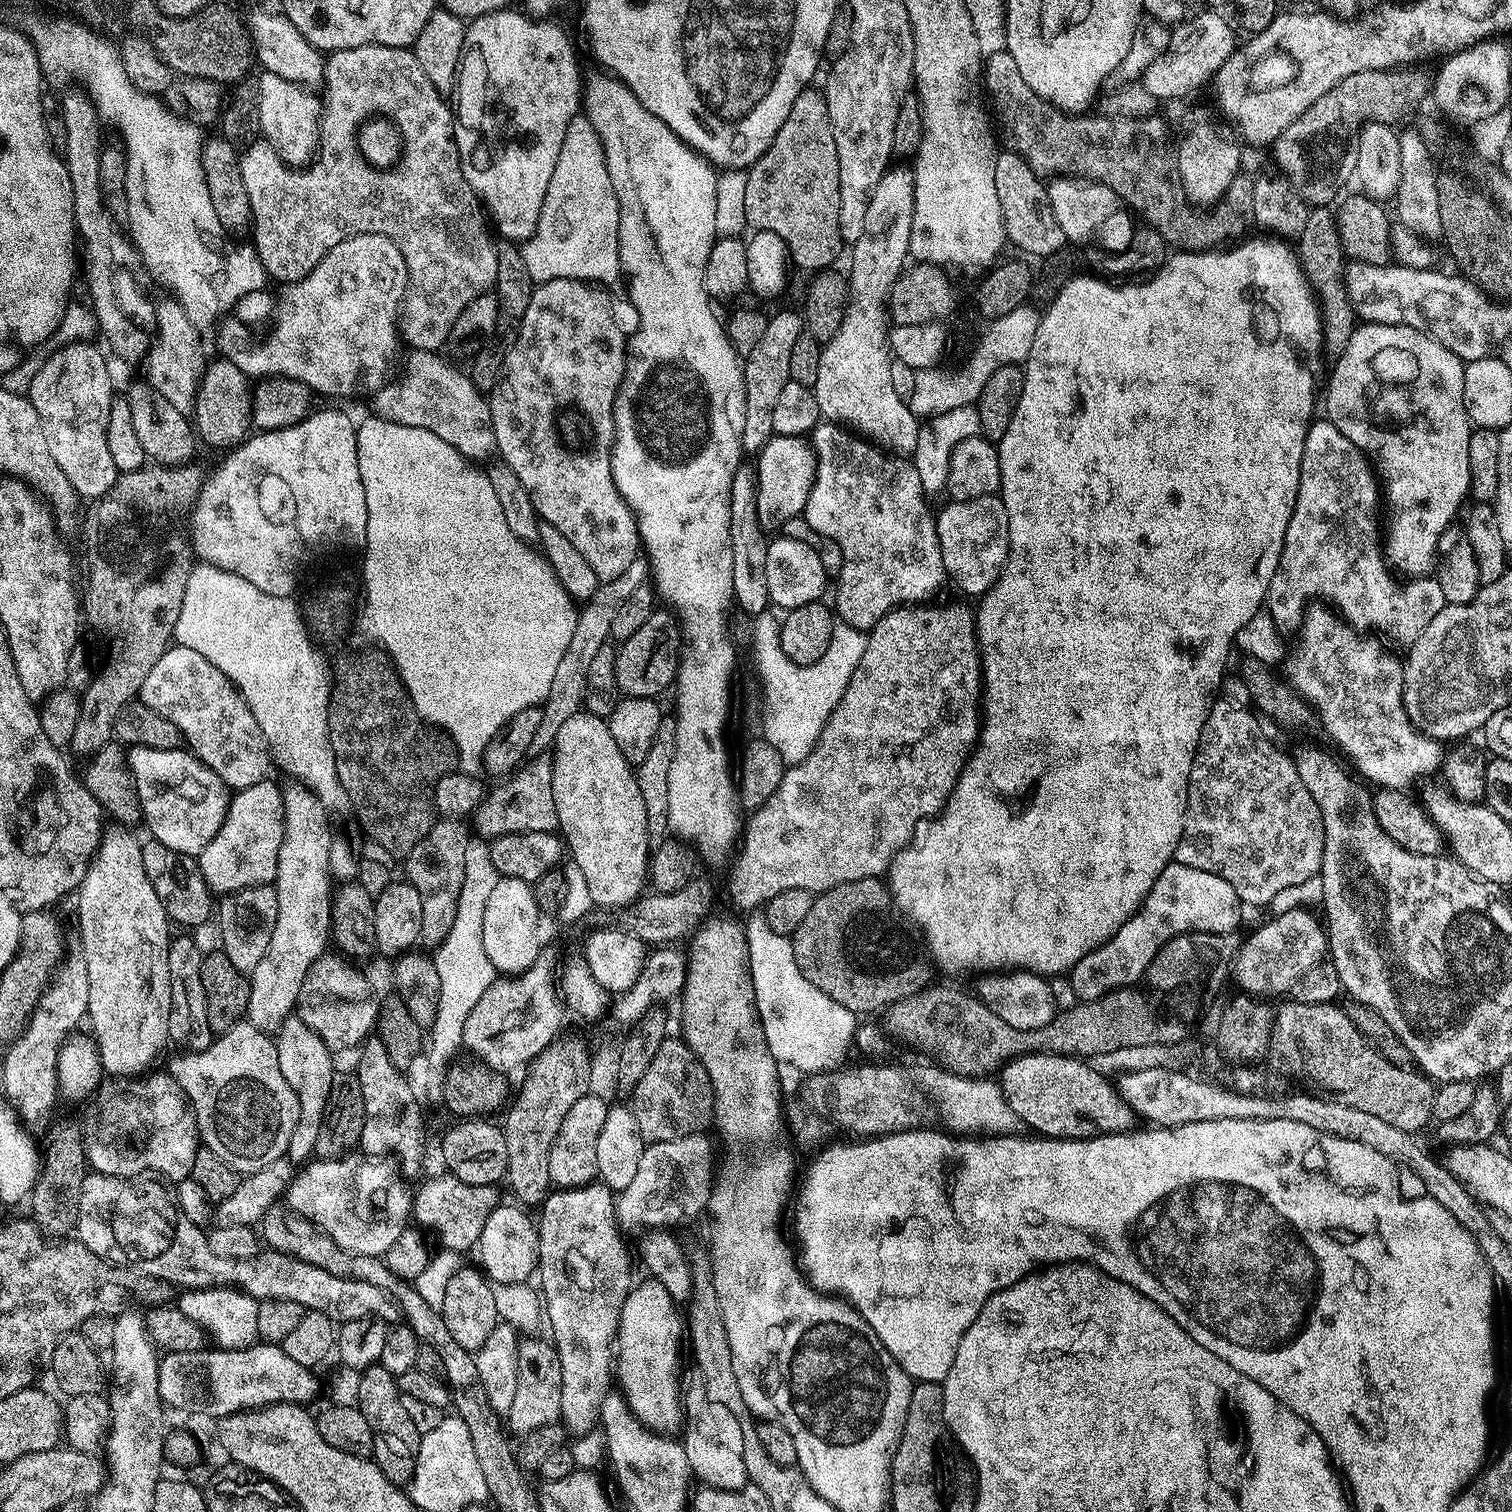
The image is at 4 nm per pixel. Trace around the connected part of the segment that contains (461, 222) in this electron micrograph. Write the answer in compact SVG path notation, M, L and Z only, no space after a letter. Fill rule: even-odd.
M363 44L362 46L354 46L346 50L338 50L327 57L322 82L324 86L328 86L328 100L326 96L322 104L318 155L313 159L310 166L299 169L284 164L280 155L263 138L249 145L240 157L242 182L246 182L246 195L250 198L250 210L252 211L250 233L252 232L253 240L251 240L251 243L256 249L256 256L262 262L265 273L271 279L273 276L276 282L292 284L295 280L303 280L306 274L310 274L310 270L314 270L314 266L318 266L320 259L331 248L349 236L358 232L377 232L382 236L388 236L402 250L402 258L406 262L406 270L408 271L408 289L404 292L402 307L398 313L399 335L402 337L403 343L404 340L408 343L407 347L409 349L421 348L427 352L443 349L448 342L450 326L454 326L458 314L462 314L462 310L466 310L466 306L470 306L470 302L474 302L474 298L491 293L498 274L498 258L496 257L498 248L497 245L492 245L493 233L490 231L490 224L486 219L486 209L480 203L480 197L472 189L470 182L466 182L466 178L462 174L460 155L456 145L456 125L454 123L453 109L450 107L450 104L448 108L447 102L444 101L447 99L437 90L434 82L430 82L430 78L426 78L426 70L422 70L420 60L416 57L415 51L411 47L395 48L385 44ZM369 118L391 120L400 133L402 151L395 163L387 168L376 168L364 157L362 150L358 146L360 126Z

